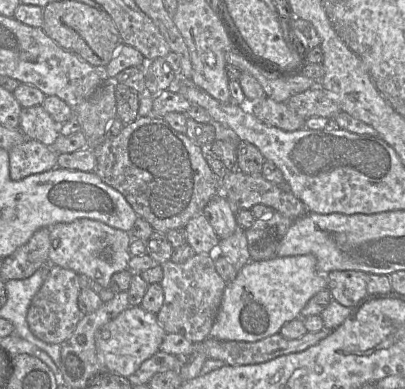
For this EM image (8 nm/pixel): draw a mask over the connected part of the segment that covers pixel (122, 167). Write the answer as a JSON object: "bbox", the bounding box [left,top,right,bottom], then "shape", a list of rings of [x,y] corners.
{"bbox":[93,116,222,234],"shape":[[[156,116],[138,117],[124,126],[116,136],[106,136],[93,150],[97,164],[94,169],[104,183],[119,191],[139,217],[154,229],[166,234],[169,230],[185,228],[189,220],[199,214],[208,202],[222,194],[221,179],[212,171],[204,157],[204,148],[192,142],[185,134],[173,129]]]}

